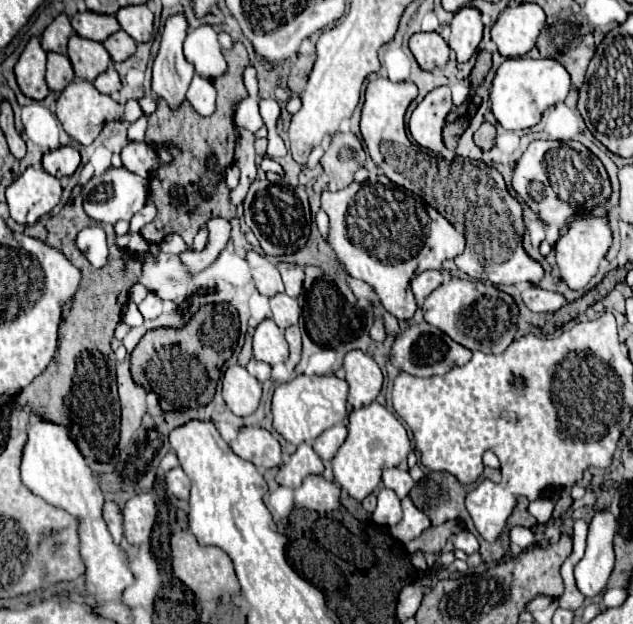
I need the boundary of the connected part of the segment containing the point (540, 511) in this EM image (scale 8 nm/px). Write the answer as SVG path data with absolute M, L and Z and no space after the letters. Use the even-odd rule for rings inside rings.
M537 499L529 503L529 513L539 521L539 523L547 523L551 519L553 513L553 501L549 499Z

